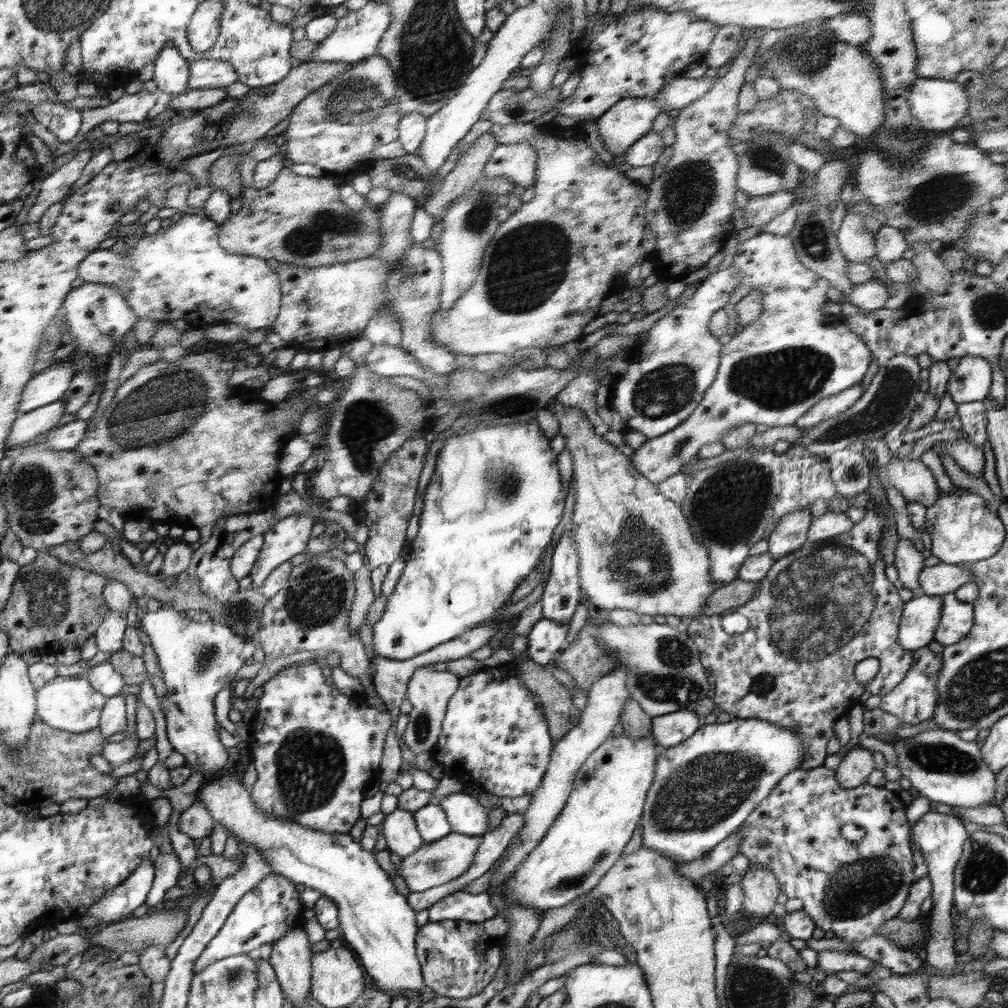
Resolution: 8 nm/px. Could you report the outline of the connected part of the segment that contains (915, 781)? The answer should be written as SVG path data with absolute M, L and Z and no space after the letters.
M946 729L924 730L914 737L901 738L893 746L898 755L898 768L903 776L908 778L911 786L930 802L940 802L948 806L961 808L978 808L984 804L990 805L996 796L996 773L989 768L983 759L981 748L975 741L966 741L958 737L954 731Z

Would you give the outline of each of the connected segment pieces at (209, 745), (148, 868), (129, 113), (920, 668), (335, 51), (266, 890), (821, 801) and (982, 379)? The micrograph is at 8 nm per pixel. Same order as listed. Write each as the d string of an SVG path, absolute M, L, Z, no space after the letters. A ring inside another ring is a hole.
M164 602L158 611L141 612L137 625L150 637L164 675L166 694L160 705L173 750L184 756L184 765L194 774L202 772L206 780L220 776L226 768L228 752L216 734L214 697L234 683L244 660L254 656L256 644L243 640L231 627L210 618L203 617L200 623L186 619L174 603Z
M147 858L122 885L110 890L107 897L92 906L82 916L96 918L104 924L122 921L122 918L130 913L133 914L138 907L146 903L154 875L154 865Z
M141 91L138 94L124 93L120 99L107 106L98 108L84 108L82 113L81 129L78 130L76 138L70 142L62 142L52 155L58 156L73 151L73 149L83 140L85 134L91 131L97 124L110 120L119 122L124 129L135 128L148 116L148 112L154 108L159 93Z
M928 647L915 650L908 674L905 674L904 680L898 686L881 697L879 708L884 712L894 714L904 724L916 725L924 722L924 720L931 719L934 709L936 709L936 681L940 676L942 665L941 653L933 652Z
M369 1L361 10L356 10L356 12L349 11L346 16L340 19L335 32L319 43L319 47L313 52L309 61L356 64L358 61L376 55L379 42L382 40L383 34L390 29L391 23L392 12L390 6L380 2Z
M272 873L256 885L235 907L235 911L227 918L223 929L216 934L207 948L198 957L192 969L192 976L200 974L204 968L230 957L248 955L259 950L264 944L272 945L296 928L304 928L306 920L304 909L300 906L300 892L295 883L284 875Z
M822 766L813 769L796 769L790 774L784 776L783 780L772 790L770 796L766 797L756 808L755 812L747 818L743 826L737 830L736 833L742 833L743 839L739 852L745 854L750 865L760 865L766 870L771 870L779 881L779 885L782 887L783 893L788 899L797 898L802 900L802 911L808 914L808 917L812 917L817 928L820 928L826 935L833 935L841 939L846 943L860 942L860 940L866 940L874 935L878 935L878 930L882 928L884 922L890 922L892 918L896 917L900 910L904 907L906 899L908 899L908 892L910 887L915 883L914 879L914 861L912 860L912 850L910 849L910 825L906 819L906 805L900 799L898 793L886 789L886 787L872 786L867 782L857 786L855 789L848 789L841 787L839 782L835 779L835 770L830 770ZM848 823L856 823L865 830L864 838L860 841L860 844L850 844L842 838L840 834L841 826ZM765 840L768 842L766 848L761 847L758 842Z
M968 355L960 359L947 386L952 400L958 404L984 401L989 395L992 381L991 362L979 356Z

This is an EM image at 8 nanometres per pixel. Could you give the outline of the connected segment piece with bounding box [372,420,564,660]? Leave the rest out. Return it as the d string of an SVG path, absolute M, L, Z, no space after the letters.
M535 420L528 422L528 424L512 424L512 426L500 424L500 426L487 426L475 430L462 429L450 434L444 442L444 447L440 448L440 452L436 456L436 468L434 468L432 478L430 478L430 483L426 486L424 506L422 506L422 512L418 516L419 531L410 544L410 551L407 552L403 574L397 580L392 594L387 598L383 615L372 626L376 654L392 660L408 660L427 650L436 648L439 644L450 642L466 630L486 623L500 614L524 577L528 576L534 568L537 568L536 564L540 560L540 554L546 551L546 546L552 542L554 528L560 524L562 512L564 512L562 490L563 482L559 472L558 456L552 450L550 440L544 436L544 432L540 430L540 426Z

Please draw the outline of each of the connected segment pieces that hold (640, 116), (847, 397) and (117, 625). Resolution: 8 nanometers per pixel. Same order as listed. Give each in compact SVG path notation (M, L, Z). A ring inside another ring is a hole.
M628 97L594 121L604 148L618 155L644 137L658 114L660 105L656 99Z
M858 383L848 388L848 390L823 398L806 414L800 416L794 426L801 430L818 427L824 420L832 419L852 408L863 397L864 391L862 383Z
M111 610L104 617L99 632L96 633L96 644L100 652L113 654L123 649L123 641L126 639L126 614Z

